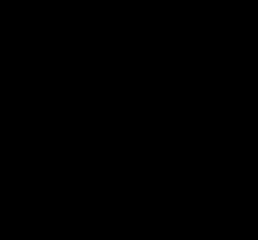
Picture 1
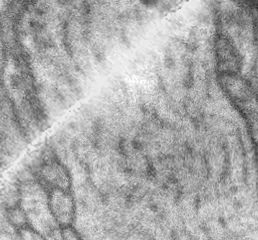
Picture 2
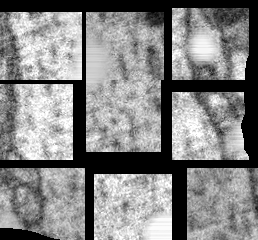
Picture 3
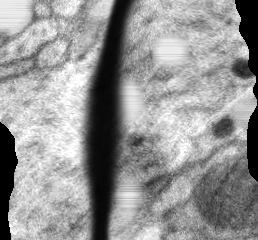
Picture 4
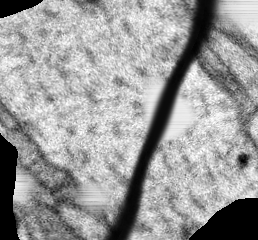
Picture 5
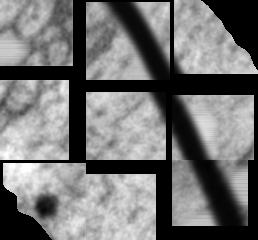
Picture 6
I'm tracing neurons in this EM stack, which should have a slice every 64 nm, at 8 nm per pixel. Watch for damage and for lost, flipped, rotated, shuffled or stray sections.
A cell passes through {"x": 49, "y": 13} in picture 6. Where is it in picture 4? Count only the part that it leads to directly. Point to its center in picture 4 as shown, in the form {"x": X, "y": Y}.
{"x": 71, "y": 5}

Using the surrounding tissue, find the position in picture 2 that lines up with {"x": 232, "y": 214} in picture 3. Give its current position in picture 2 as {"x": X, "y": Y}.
{"x": 240, "y": 210}

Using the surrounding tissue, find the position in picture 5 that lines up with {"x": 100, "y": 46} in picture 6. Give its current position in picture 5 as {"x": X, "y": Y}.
{"x": 205, "y": 62}

